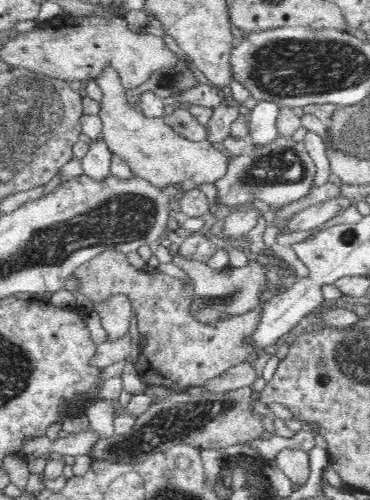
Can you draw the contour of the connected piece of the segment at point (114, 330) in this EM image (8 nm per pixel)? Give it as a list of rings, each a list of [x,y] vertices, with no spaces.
[[[127,295],[111,296],[103,304],[95,304],[93,309],[100,316],[109,342],[123,338],[132,328],[131,303]]]

